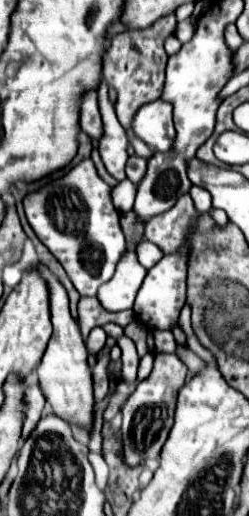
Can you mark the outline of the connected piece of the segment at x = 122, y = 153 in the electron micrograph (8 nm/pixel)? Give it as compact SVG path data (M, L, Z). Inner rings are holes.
M101 79L99 89L99 107L101 107L101 117L103 117L103 137L99 141L99 151L101 151L101 159L109 171L109 175L113 175L117 181L123 181L125 175L125 163L129 159L129 137L127 131L121 127L119 119L115 117L115 109L113 103L107 97L107 83Z

